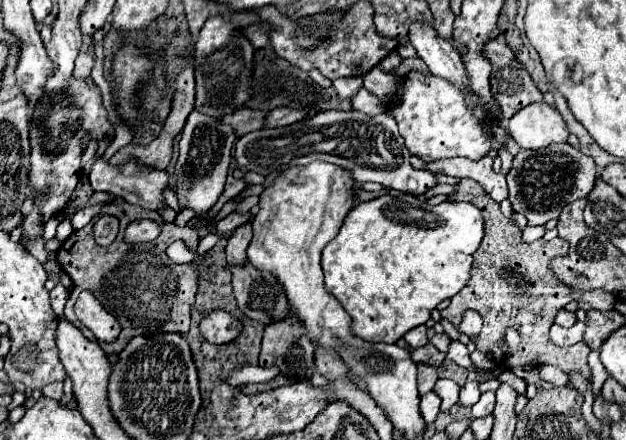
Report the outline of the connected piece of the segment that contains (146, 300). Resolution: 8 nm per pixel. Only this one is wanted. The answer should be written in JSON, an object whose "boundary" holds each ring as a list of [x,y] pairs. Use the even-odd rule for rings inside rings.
{"boundary":[[[111,202],[111,204],[105,204],[97,216],[95,216],[85,228],[73,232],[73,234],[61,244],[61,248],[57,250],[57,262],[59,262],[59,266],[61,266],[61,270],[71,278],[71,282],[73,282],[73,290],[71,290],[71,294],[69,294],[69,298],[67,298],[67,304],[65,304],[65,318],[69,318],[69,322],[71,322],[73,326],[77,326],[77,328],[87,336],[87,340],[97,342],[95,336],[93,336],[93,332],[91,332],[89,328],[85,328],[85,326],[77,320],[77,316],[75,316],[75,312],[73,312],[73,304],[75,304],[79,292],[89,290],[89,292],[93,292],[93,296],[101,302],[101,306],[103,306],[107,312],[111,312],[111,314],[119,320],[119,324],[123,326],[123,332],[121,332],[121,336],[119,336],[117,342],[111,342],[111,344],[99,342],[99,346],[101,346],[101,350],[103,350],[105,354],[119,354],[133,336],[141,336],[141,334],[177,332],[177,334],[183,334],[183,336],[185,336],[187,330],[189,330],[189,322],[191,322],[191,316],[189,316],[189,314],[191,314],[191,304],[195,302],[195,292],[197,292],[197,264],[203,260],[203,256],[197,254],[197,244],[199,244],[197,230],[193,230],[193,228],[189,228],[189,226],[181,228],[181,226],[177,226],[177,224],[165,224],[165,222],[159,220],[159,218],[161,218],[159,212],[151,212],[151,210],[145,210],[145,208],[135,206],[135,204],[129,204],[129,202],[123,202],[123,204],[113,204],[113,202]],[[103,214],[113,214],[113,216],[119,218],[119,234],[117,234],[117,238],[113,240],[113,244],[109,244],[109,246],[99,246],[99,244],[93,240],[93,224],[97,222],[97,216],[103,216]],[[135,218],[151,218],[151,220],[157,220],[159,226],[161,226],[161,234],[159,234],[155,240],[151,240],[151,242],[141,242],[141,244],[127,244],[127,242],[123,242],[125,228],[127,228],[127,224],[131,224]],[[175,240],[183,240],[185,246],[187,246],[193,254],[197,254],[197,256],[193,258],[193,262],[189,262],[189,264],[175,264],[173,260],[167,258],[165,248],[167,248],[171,242],[175,242]]]}

